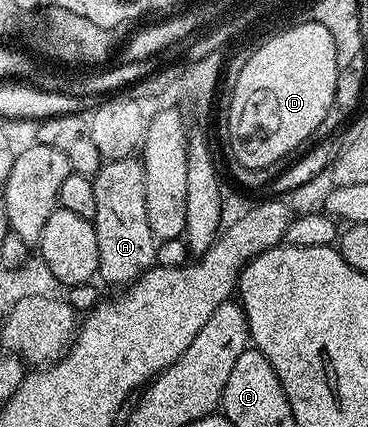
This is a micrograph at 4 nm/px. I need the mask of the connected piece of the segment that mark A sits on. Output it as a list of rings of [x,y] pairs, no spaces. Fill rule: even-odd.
[[[139,157],[105,161],[92,178],[94,188],[94,225],[98,236],[98,278],[108,286],[127,288],[157,265],[158,240],[146,216],[146,176]]]

